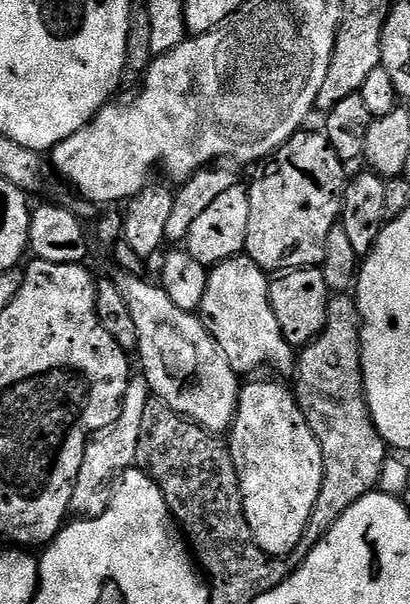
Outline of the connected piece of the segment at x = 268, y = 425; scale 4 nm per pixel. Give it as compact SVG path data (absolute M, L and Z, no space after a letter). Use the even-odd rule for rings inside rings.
M257 379L246 387L244 384L237 392L237 412L227 432L227 450L237 474L236 488L241 492L241 509L252 542L270 557L290 555L303 537L303 529L323 485L323 453L299 409L294 392L281 383L268 383L265 379Z

